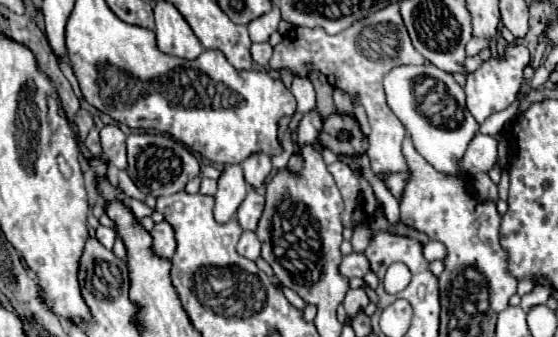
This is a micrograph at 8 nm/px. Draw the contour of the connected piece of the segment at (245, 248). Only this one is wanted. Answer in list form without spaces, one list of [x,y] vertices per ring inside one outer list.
[[[243,232],[239,244],[237,244],[237,252],[249,260],[257,260],[261,256],[261,244],[255,236],[255,232]]]

